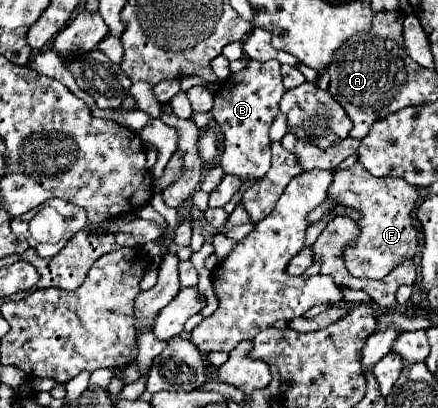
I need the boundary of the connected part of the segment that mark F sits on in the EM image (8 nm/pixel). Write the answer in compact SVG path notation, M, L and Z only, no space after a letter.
M356 162L348 170L334 172L328 196L332 196L336 204L352 206L362 212L362 220L358 222L360 238L352 246L346 246L344 250L346 268L356 278L380 280L404 258L412 258L416 254L418 230L414 226L412 210L418 200L418 190L404 178L390 178L390 176L378 178L372 176L360 162Z

